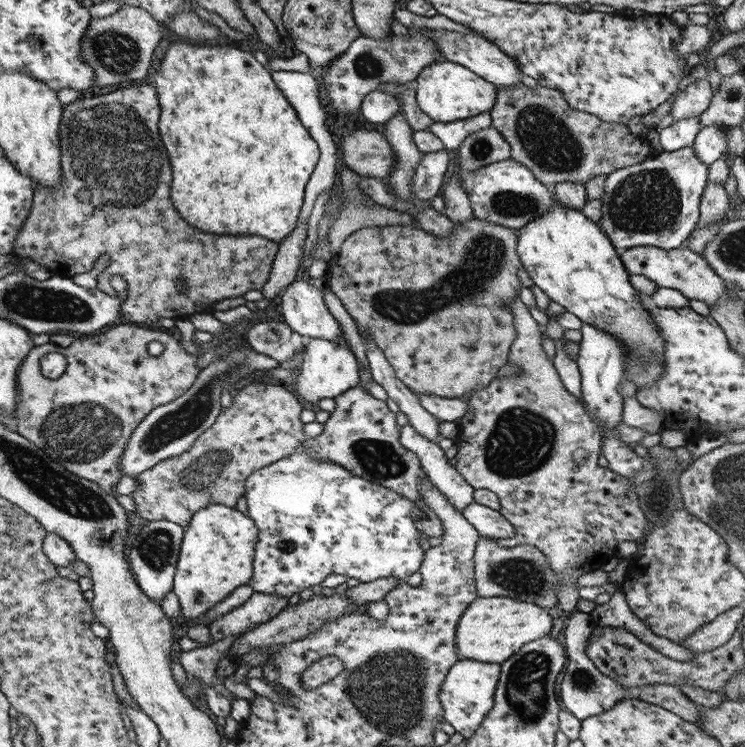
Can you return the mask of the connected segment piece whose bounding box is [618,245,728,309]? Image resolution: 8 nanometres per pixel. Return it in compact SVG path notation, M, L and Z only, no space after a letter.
M682 245L671 250L652 246L634 246L618 251L618 257L629 275L640 274L652 280L659 287L678 290L688 300L701 300L706 302L709 309L724 301L726 285L708 266L704 258Z

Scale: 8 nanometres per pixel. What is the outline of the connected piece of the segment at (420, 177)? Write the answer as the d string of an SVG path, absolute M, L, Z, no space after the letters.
M445 148L423 154L412 176L414 201L430 200L437 194L437 190L441 188L447 164L449 164L449 156Z

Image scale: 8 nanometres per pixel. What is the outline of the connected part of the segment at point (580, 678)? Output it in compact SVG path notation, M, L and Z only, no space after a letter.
M584 606L584 611L580 613L574 613L569 615L567 626L565 626L563 644L565 644L565 673L559 682L559 697L563 708L567 712L570 712L577 720L582 721L584 718L595 716L596 714L605 712L609 710L616 702L619 702L621 699L629 699L630 697L626 694L625 688L618 685L614 680L611 680L609 677L601 674L596 668L595 665L591 662L590 658L587 658L584 648L586 645L586 640L590 636L589 629L589 615L586 613L586 607Z

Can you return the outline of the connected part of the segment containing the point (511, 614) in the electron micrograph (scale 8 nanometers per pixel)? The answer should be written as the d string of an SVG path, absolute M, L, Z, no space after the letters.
M505 596L476 597L459 617L454 648L459 658L501 664L521 645L546 634L552 634L551 618L544 608Z

